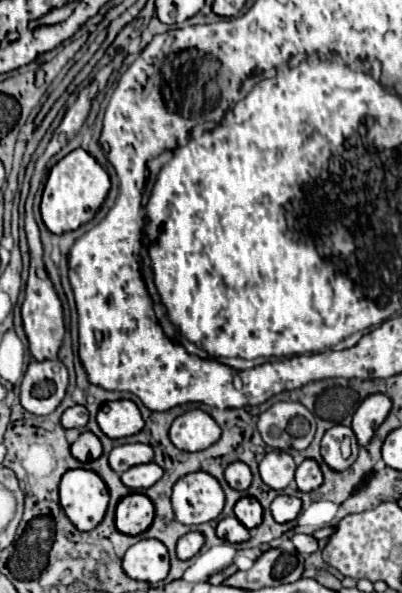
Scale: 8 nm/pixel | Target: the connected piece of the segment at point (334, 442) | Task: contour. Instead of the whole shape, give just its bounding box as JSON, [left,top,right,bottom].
[321,425,359,471]

